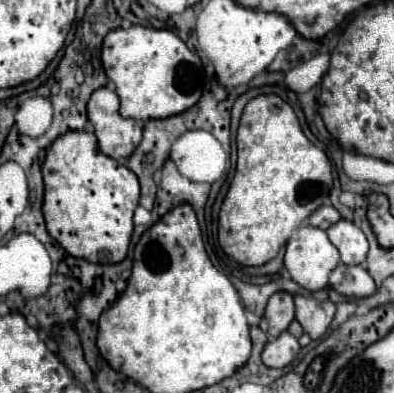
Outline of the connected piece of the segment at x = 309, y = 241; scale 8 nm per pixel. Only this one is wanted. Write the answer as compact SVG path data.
M301 226L285 246L283 264L299 286L315 292L327 286L329 272L339 264L339 252L321 228Z

